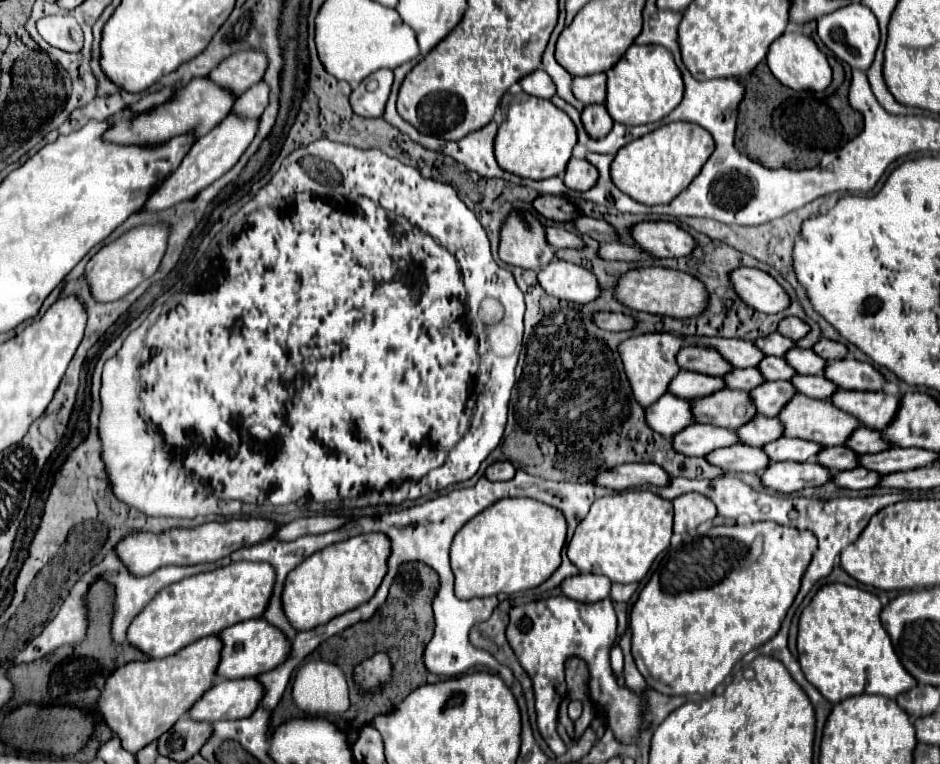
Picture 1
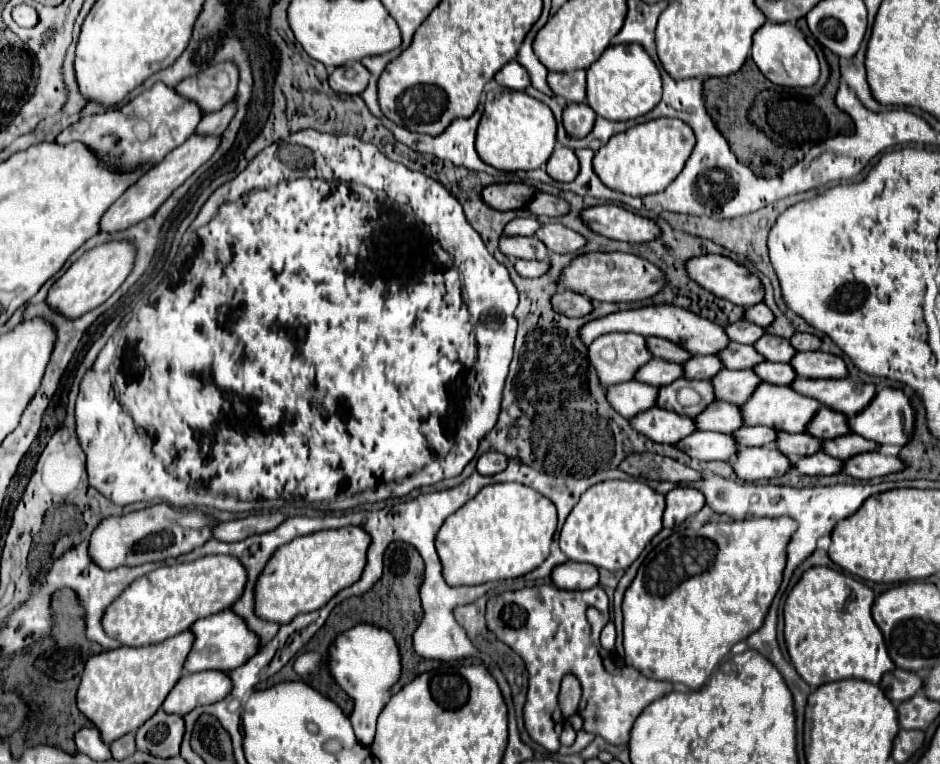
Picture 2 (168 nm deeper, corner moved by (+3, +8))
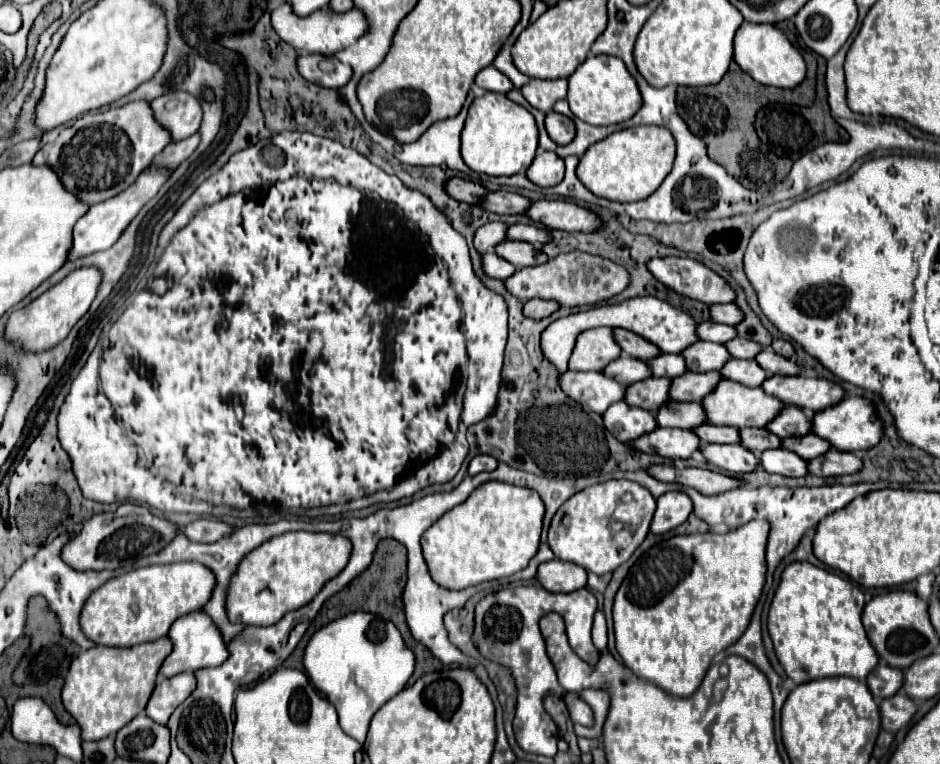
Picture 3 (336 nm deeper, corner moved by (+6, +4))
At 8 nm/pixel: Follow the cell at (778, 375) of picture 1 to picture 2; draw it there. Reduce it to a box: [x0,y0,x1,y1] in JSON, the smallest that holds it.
[719,341,765,369]

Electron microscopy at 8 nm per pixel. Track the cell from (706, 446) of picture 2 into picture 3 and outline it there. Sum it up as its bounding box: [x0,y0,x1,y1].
[630,427,702,459]

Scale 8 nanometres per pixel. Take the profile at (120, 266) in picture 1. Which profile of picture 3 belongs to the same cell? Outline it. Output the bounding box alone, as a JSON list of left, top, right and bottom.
[6,267,102,349]

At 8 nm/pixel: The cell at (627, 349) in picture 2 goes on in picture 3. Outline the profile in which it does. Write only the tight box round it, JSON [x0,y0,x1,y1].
[568,329,622,373]

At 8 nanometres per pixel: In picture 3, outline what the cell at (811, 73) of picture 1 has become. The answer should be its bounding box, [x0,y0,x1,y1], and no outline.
[734,21,806,89]

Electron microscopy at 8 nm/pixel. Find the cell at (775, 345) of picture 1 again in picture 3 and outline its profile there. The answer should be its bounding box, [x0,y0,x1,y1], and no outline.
[698,321,738,343]

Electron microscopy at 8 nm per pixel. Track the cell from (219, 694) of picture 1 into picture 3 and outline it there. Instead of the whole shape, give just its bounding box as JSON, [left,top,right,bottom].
[146,673,196,723]

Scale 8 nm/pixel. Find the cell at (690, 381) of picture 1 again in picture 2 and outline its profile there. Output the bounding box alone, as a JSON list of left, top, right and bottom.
[635,357,683,385]

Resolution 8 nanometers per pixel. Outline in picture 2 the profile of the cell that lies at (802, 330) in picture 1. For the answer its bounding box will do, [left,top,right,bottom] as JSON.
[743,303,773,327]

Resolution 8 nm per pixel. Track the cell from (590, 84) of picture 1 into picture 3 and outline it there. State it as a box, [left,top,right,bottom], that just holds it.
[522,79,568,113]

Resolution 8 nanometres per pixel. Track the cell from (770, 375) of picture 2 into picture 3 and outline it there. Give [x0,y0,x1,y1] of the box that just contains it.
[722,359,768,387]

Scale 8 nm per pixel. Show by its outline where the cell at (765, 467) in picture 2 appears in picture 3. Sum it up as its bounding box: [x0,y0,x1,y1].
[700,445,760,473]

